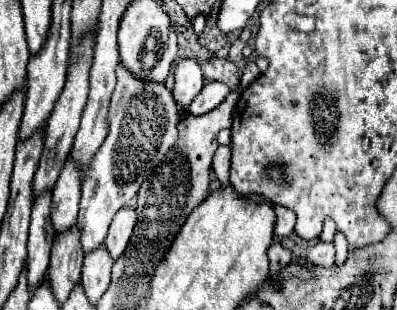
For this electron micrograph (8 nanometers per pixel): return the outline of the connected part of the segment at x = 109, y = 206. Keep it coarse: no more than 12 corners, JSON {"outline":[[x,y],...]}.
{"outline":[[118,64],[82,178],[84,252],[178,142],[172,92]]}

